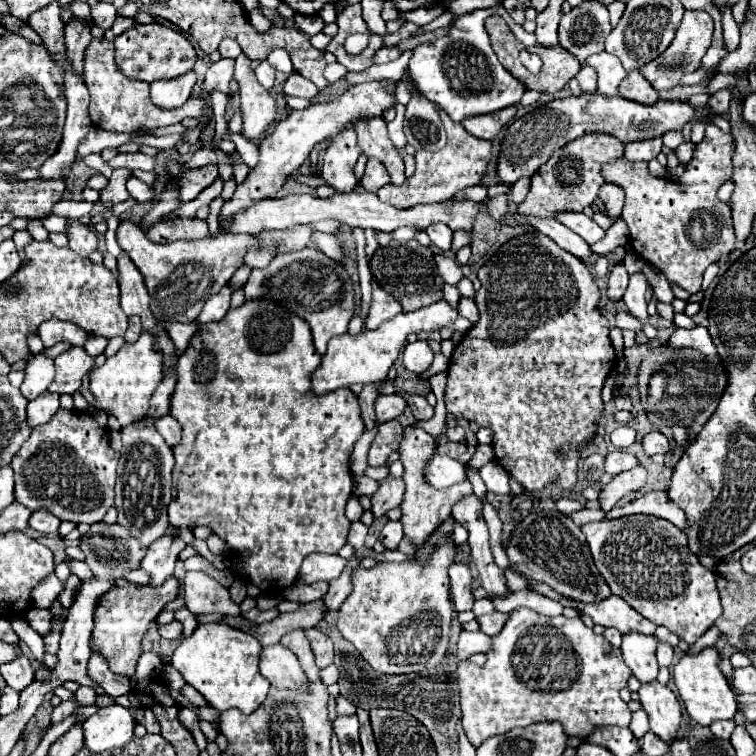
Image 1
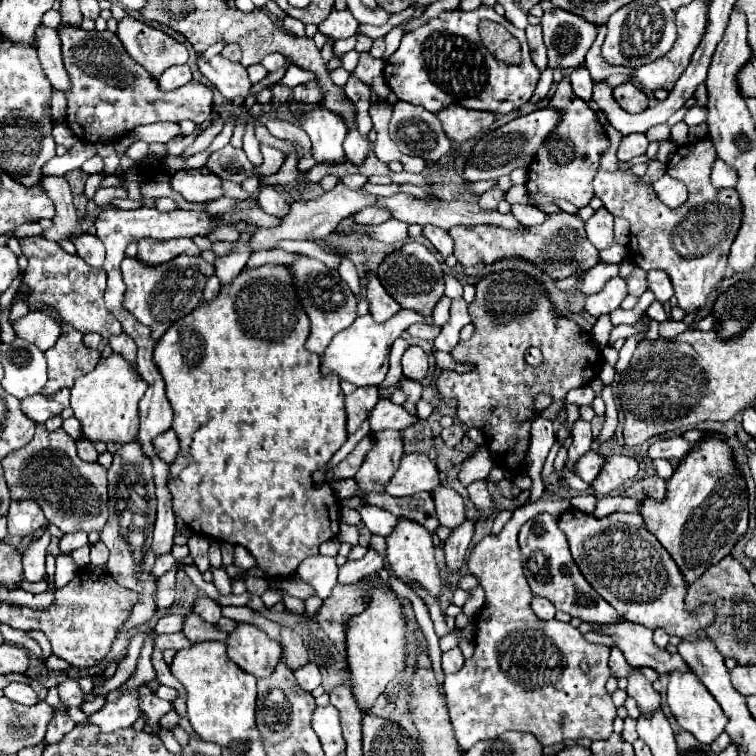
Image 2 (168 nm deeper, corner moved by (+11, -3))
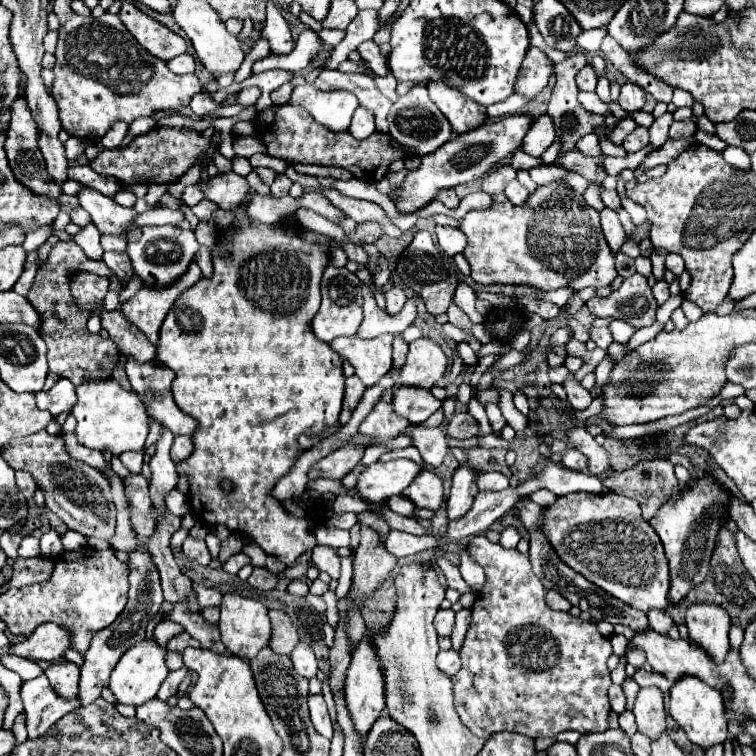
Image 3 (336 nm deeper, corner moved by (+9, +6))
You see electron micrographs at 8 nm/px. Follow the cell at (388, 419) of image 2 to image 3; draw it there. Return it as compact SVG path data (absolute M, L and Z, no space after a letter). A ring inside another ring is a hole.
M400 387L394 393L394 409L406 417L410 423L424 423L434 411L442 407L442 401L436 399L426 389L408 389Z

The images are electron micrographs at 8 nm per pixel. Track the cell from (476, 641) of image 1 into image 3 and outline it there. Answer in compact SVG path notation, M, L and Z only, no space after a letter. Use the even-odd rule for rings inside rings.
M450 649L450 651L440 651L438 657L436 657L436 665L438 665L438 669L440 669L444 675L454 677L454 675L458 673L458 669L460 669L460 655L458 655L454 649Z

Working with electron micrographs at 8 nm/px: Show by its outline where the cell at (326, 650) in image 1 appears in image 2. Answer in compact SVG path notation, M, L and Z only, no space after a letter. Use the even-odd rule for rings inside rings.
M282 628L282 648L284 648L284 660L288 668L296 670L304 664L308 664L308 650L302 642L302 636L296 634L290 628Z

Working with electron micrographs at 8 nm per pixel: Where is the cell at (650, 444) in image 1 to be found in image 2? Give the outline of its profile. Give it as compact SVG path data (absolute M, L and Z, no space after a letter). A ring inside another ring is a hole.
M676 436L676 438L670 438L670 440L658 440L654 442L650 448L648 448L648 458L666 458L666 460L680 460L682 456L688 454L688 450L692 448L690 442L686 442L684 438Z

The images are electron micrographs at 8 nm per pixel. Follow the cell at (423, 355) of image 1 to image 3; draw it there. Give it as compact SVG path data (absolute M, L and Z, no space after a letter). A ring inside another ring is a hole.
M416 339L410 343L410 351L406 355L406 363L402 365L398 373L396 387L400 385L410 385L410 387L422 387L422 389L432 389L438 379L446 373L448 359L442 351L442 347L428 339Z

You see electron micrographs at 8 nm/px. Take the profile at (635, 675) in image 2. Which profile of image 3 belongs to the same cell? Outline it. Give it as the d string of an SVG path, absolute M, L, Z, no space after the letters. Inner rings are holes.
M654 687L640 689L632 713L636 715L638 733L646 735L650 741L656 741L666 731L666 711L662 691L654 691Z

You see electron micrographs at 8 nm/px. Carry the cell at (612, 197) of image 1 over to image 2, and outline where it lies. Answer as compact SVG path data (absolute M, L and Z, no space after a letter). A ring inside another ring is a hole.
M606 208L596 210L596 212L592 214L592 218L586 220L588 240L590 240L598 250L604 250L604 248L610 248L610 246L612 246L612 240L614 240L612 224L614 224L614 216L612 216Z

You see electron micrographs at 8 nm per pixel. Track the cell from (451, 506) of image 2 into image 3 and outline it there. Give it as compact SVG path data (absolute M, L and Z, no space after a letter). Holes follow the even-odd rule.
M420 471L420 475L402 491L402 497L410 499L416 507L426 507L436 511L444 503L442 479L432 471Z

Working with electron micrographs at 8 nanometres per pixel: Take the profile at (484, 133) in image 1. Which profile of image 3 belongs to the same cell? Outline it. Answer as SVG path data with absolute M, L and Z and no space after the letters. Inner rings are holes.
M434 81L426 85L434 105L446 115L456 133L466 133L480 127L486 121L486 113L472 99L466 99L462 93L454 91L446 83Z

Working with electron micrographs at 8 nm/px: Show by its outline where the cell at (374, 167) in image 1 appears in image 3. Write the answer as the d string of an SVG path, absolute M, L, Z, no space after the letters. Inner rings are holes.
M358 107L354 117L352 117L352 125L348 129L356 139L366 139L376 131L376 123L374 123L374 113L370 109Z

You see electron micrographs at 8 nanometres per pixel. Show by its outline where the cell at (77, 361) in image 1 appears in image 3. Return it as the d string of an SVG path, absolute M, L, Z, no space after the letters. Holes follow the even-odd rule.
M60 241L48 257L42 261L34 285L30 287L26 299L30 305L38 311L40 315L40 327L38 333L48 345L48 379L46 387L50 389L58 379L70 379L74 385L80 385L86 379L110 379L112 371L116 369L120 349L112 339L102 339L100 335L92 335L86 329L86 321L90 319L90 311L84 311L76 305L72 291L70 291L70 277L76 273L94 273L94 275L104 275L110 279L110 291L120 291L122 285L118 277L114 275L112 269L104 261L94 261L84 255L84 251L74 243L74 241Z

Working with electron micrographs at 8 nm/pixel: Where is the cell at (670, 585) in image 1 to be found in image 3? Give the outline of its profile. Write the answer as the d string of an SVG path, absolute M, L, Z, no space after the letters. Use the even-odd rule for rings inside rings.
M614 491L604 493L570 493L558 497L552 505L542 509L542 533L546 535L552 549L558 557L574 571L584 575L588 581L610 593L612 597L632 605L640 611L650 609L668 609L668 589L670 589L670 573L664 555L664 547L656 535L656 531L642 519L642 511L638 501L618 495Z

